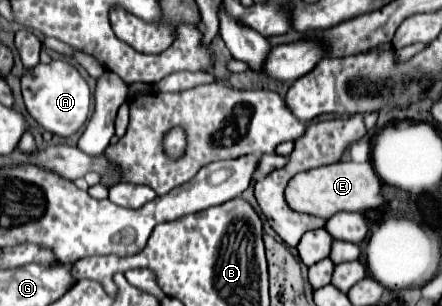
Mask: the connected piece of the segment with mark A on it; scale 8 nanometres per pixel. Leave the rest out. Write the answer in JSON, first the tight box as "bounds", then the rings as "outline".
{"bounds":[21,60,91,136],"outline":[[[53,60],[51,64],[37,64],[33,70],[25,70],[21,76],[21,90],[25,98],[25,108],[31,118],[45,130],[57,136],[75,134],[89,118],[91,92],[81,74],[63,60]]]}

